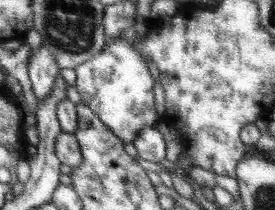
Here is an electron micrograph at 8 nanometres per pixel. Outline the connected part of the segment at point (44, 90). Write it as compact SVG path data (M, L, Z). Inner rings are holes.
M41 46L33 51L29 58L28 74L38 106L51 94L56 77L62 71L46 47Z

